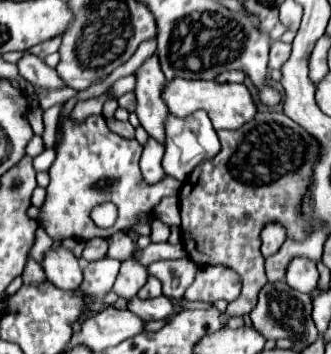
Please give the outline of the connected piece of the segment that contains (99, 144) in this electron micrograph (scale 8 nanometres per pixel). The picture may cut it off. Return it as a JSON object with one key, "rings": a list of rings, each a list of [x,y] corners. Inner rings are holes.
{"rings":[[[66,115],[58,127],[58,143],[54,145],[54,151],[56,159],[50,167],[50,185],[46,187],[48,197],[42,205],[38,223],[56,241],[64,237],[82,241],[94,237],[106,239],[126,225],[132,225],[136,215],[152,211],[152,207],[158,205],[162,197],[178,195],[182,187],[182,183],[168,175],[158,185],[146,185],[138,167],[142,153],[140,143],[112,133],[102,115],[90,115],[84,121],[74,121],[70,115]],[[106,201],[118,207],[118,219],[110,229],[100,229],[94,225],[90,211]]]}

